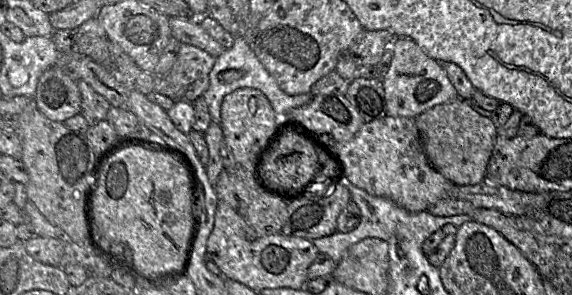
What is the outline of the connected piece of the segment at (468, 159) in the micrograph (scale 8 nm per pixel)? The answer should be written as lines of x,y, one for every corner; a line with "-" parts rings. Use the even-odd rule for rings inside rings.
457,99
428,109
415,118
424,153
430,164
455,185
484,181
498,129
491,119
474,111
469,100

